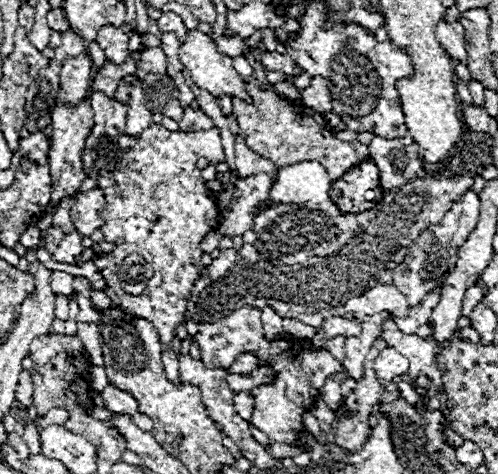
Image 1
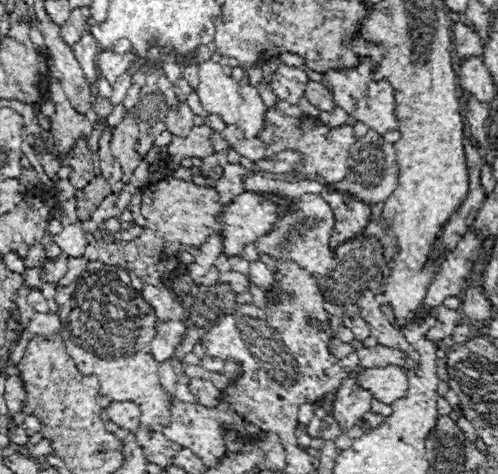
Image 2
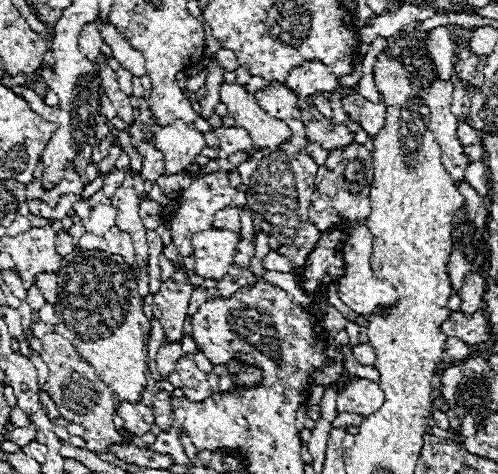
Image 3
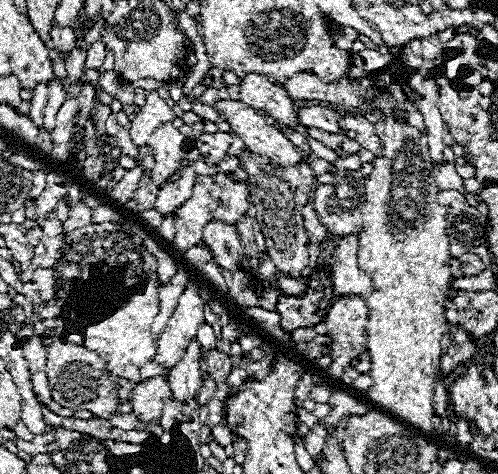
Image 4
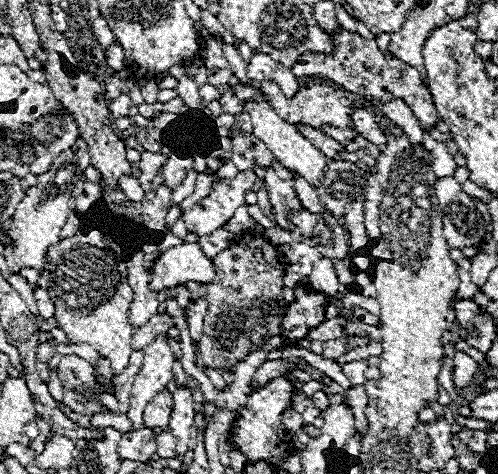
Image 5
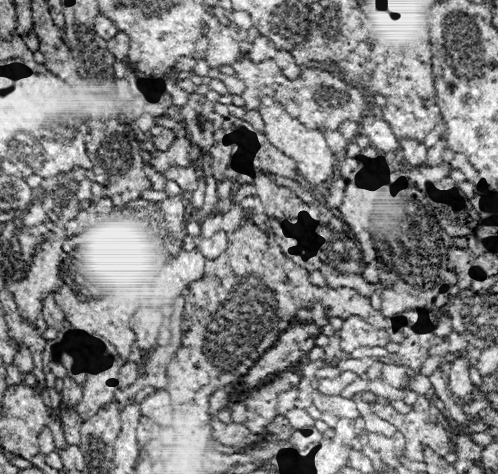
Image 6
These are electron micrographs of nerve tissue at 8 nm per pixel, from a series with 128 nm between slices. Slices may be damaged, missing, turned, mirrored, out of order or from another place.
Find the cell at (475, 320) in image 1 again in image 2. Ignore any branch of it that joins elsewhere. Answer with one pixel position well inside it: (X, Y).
(476, 306)

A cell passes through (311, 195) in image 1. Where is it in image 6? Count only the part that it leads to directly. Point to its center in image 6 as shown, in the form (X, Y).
(176, 275)

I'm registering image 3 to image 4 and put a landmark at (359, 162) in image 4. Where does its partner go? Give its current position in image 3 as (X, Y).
(361, 146)

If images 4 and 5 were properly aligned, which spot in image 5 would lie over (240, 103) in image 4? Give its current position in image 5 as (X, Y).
(252, 97)

